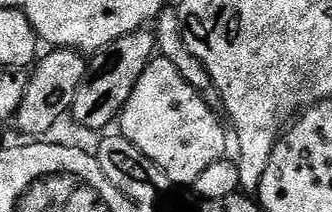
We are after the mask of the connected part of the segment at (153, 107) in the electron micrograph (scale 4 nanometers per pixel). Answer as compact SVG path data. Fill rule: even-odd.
M155 58L146 67L144 74L140 74L140 82L136 82L136 90L132 90L132 98L128 98L128 102L122 107L120 134L125 140L132 142L132 146L136 146L136 150L140 150L148 158L152 158L152 162L156 162L156 166L160 166L160 170L164 170L171 185L193 186L196 178L200 178L200 174L204 174L204 170L208 170L208 166L212 166L212 162L221 160L227 155L228 128L223 117L221 115L218 117L218 115L219 113L208 106L208 102L199 92L192 90L192 86L188 86L188 82L184 82L180 70L176 70L176 66L172 66L172 62Z

